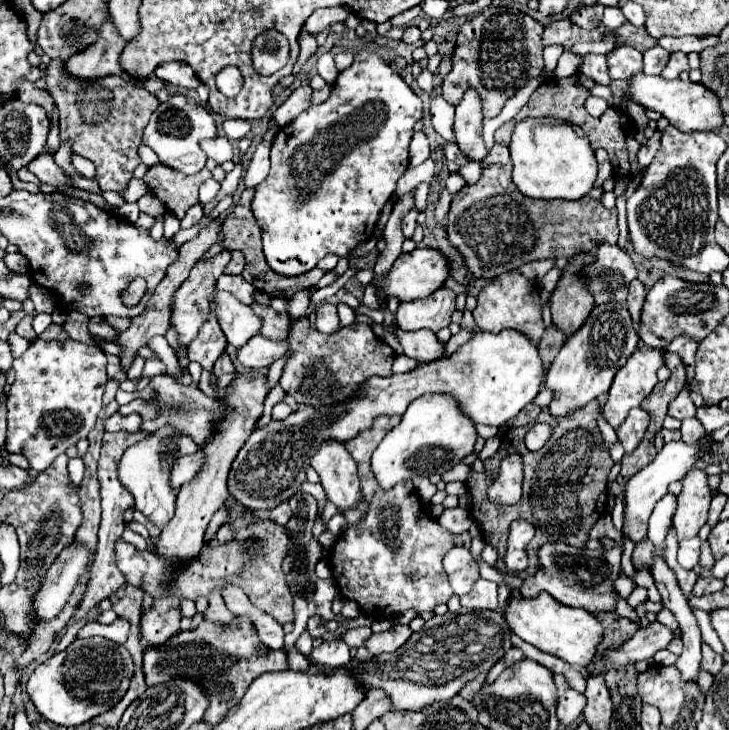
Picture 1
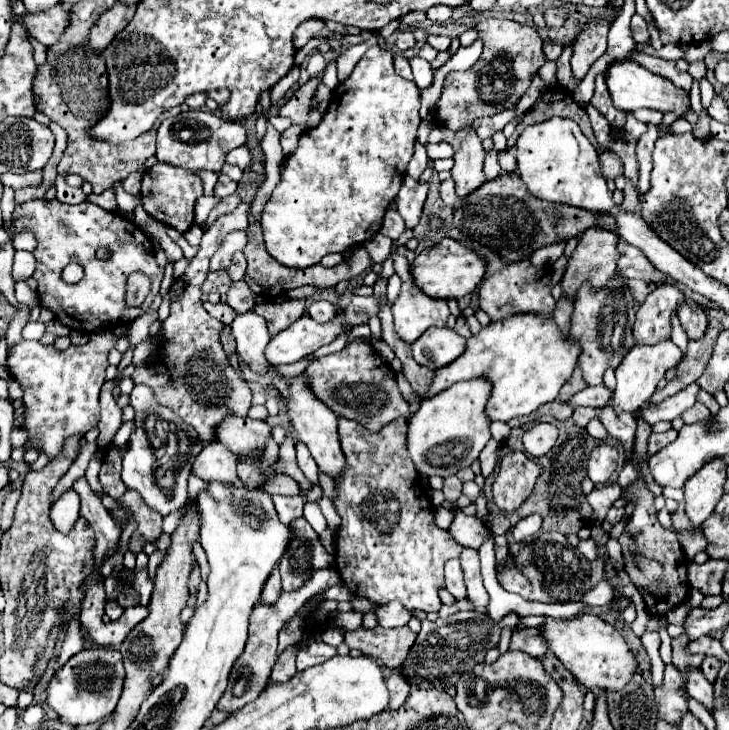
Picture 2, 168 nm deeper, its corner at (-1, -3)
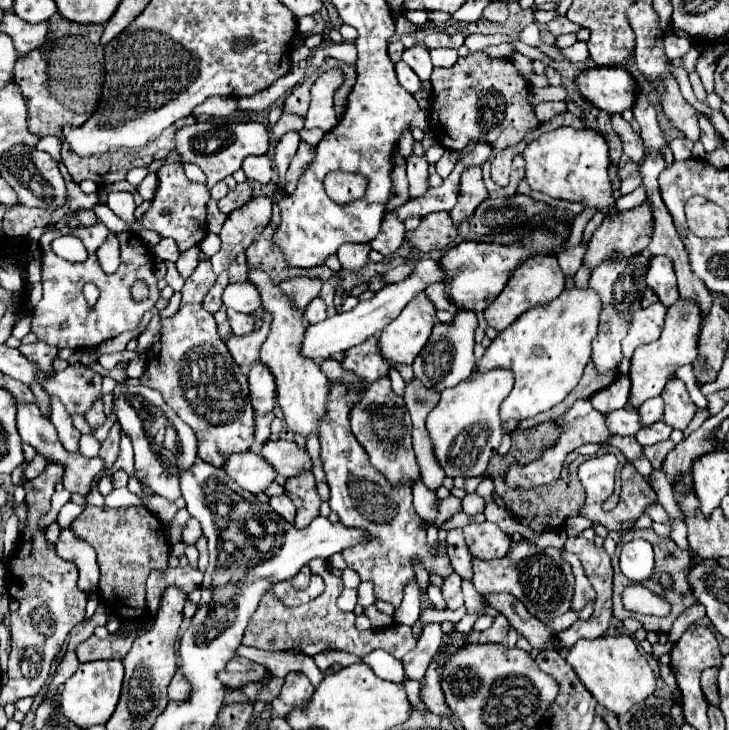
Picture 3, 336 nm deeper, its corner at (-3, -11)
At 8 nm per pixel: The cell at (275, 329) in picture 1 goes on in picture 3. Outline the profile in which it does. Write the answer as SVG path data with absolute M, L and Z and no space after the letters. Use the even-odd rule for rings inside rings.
M295 277L295 279L287 279L279 285L283 289L283 293L293 301L293 305L303 313L305 307L319 297L321 291L321 283L319 279L309 279L309 277Z

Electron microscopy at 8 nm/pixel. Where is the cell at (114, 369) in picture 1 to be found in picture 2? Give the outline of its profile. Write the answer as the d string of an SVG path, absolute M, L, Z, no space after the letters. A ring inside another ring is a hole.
M133 364L128 365L124 368L120 377L116 380L106 381L101 389L101 399L99 399L99 405L101 405L101 419L99 419L99 445L105 447L113 441L117 429L121 427L121 409L117 407L117 403L113 401L113 389L117 382L121 381L121 378L125 376L130 377L135 370Z

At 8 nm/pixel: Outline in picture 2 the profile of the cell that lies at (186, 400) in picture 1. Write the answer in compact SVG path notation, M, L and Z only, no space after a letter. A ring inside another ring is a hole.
M225 417L217 427L217 443L225 445L237 455L263 455L267 439L271 437L271 427L263 421L249 417Z

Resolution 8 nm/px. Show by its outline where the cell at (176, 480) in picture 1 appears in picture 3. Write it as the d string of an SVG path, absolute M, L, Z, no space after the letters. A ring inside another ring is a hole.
M255 451L229 455L221 469L239 487L243 487L245 491L251 491L251 493L265 491L277 477L273 467L263 457L259 457Z

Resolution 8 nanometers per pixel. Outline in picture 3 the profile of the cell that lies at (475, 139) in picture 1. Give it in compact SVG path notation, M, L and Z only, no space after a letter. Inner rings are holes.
M481 165L465 167L461 173L461 185L459 185L459 199L457 205L451 209L451 219L455 225L459 225L461 219L467 219L473 215L475 207L489 197L485 183L483 183L483 171Z

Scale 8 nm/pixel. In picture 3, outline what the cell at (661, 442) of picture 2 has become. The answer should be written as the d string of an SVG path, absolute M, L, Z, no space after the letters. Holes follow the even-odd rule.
M667 439L667 441L655 443L655 445L651 445L651 447L645 447L643 453L645 453L645 457L649 459L649 463L653 465L653 469L659 469L661 463L663 463L663 459L665 459L665 455L667 455L673 447L675 447L675 443L673 443L671 439Z

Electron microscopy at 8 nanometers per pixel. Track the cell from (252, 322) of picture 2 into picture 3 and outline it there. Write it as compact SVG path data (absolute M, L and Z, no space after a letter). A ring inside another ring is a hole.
M257 361L249 371L249 397L255 413L269 413L275 405L275 381L269 367Z

